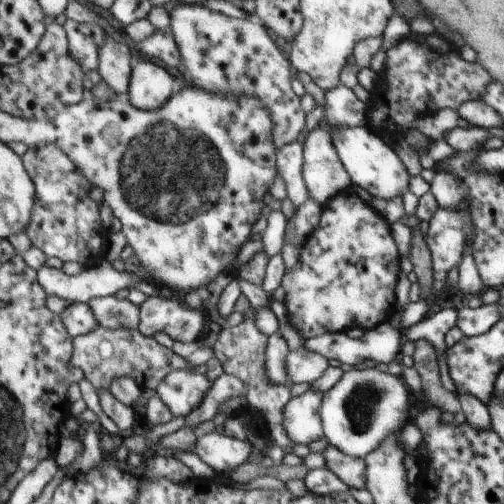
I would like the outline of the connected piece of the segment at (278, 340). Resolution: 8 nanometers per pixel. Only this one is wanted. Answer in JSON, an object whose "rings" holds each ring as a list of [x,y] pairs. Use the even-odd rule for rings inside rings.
{"rings":[[[281,332],[273,334],[268,341],[267,352],[267,380],[271,380],[273,384],[285,384],[291,386],[289,374],[287,374],[287,356],[289,356],[289,346],[287,340]]]}

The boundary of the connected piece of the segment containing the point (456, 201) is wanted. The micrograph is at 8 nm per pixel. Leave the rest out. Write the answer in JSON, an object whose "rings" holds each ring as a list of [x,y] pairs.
{"rings":[[[443,168],[434,170],[435,174],[431,184],[429,184],[429,191],[434,196],[435,202],[439,209],[454,209],[457,211],[463,208],[464,196],[462,190],[459,188],[453,173],[448,173]]]}

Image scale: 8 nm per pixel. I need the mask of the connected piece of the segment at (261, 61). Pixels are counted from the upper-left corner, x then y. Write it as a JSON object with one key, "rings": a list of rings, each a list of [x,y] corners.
{"rings":[[[173,3],[170,15],[170,30],[178,40],[179,54],[184,67],[181,74],[184,78],[189,76],[191,86],[236,97],[251,95],[260,98],[271,111],[275,123],[274,141],[279,149],[304,137],[307,113],[305,114],[301,106],[301,97],[291,88],[295,71],[290,59],[285,58],[285,54],[280,50],[280,42],[264,23],[257,23],[255,19],[231,18],[199,3]]]}

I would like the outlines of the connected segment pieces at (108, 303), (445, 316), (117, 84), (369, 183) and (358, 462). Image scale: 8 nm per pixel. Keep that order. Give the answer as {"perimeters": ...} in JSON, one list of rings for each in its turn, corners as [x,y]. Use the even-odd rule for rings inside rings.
{"perimeters":[[[[114,295],[92,298],[89,302],[101,326],[106,328],[139,328],[140,310],[128,299],[119,300]]],[[[433,309],[418,323],[411,325],[401,332],[407,338],[407,341],[414,338],[423,339],[431,344],[435,352],[444,352],[446,350],[444,337],[445,334],[456,326],[456,311],[453,309]]],[[[107,36],[100,52],[98,74],[105,80],[118,97],[127,97],[134,67],[131,66],[131,48]]],[[[333,127],[333,142],[347,169],[351,184],[366,190],[373,199],[392,199],[408,190],[410,175],[383,138],[377,136],[369,127]]],[[[327,444],[321,452],[326,468],[339,476],[349,488],[364,489],[366,483],[366,462],[361,458],[348,456],[341,449]]]]}

